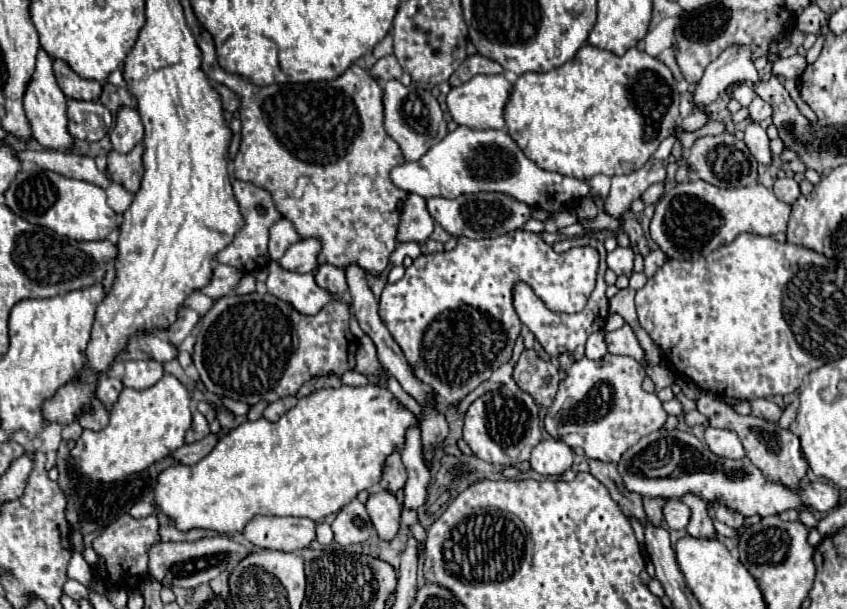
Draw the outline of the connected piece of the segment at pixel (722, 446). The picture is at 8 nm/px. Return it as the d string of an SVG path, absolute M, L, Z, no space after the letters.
M709 426L705 430L705 442L707 442L709 450L717 456L727 456L727 458L743 458L745 456L741 440L737 438L737 434L733 434L733 430Z

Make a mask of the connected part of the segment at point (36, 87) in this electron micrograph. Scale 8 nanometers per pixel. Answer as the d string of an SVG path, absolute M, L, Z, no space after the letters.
M39 50L39 56L37 56L37 70L33 74L33 80L25 92L25 98L23 98L23 106L25 106L25 112L27 112L27 118L31 122L31 128L33 128L33 136L35 140L43 146L43 148L49 148L49 150L71 150L73 144L75 144L75 138L69 134L69 118L67 118L67 96L61 92L61 88L57 86L55 82L55 76L53 76L53 68L51 68L51 58Z

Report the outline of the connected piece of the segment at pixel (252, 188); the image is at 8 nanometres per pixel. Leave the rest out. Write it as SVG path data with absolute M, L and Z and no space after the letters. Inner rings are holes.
M235 180L233 192L235 192L239 208L245 216L245 226L235 234L235 240L221 254L217 254L217 260L249 274L249 272L265 268L266 264L270 262L268 254L269 228L271 228L271 224L275 224L281 218L281 214L275 210L275 204L273 204L269 192L265 192L263 188L259 188L251 182Z

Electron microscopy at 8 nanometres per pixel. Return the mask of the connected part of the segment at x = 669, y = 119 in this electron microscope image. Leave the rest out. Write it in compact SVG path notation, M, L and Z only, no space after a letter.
M587 44L561 68L545 74L533 72L519 76L505 108L505 122L507 132L517 140L525 156L539 168L589 180L597 174L617 176L643 168L659 144L677 132L679 100L681 96L671 70L657 58L639 52L637 48L627 50L623 56L615 56L613 52Z

